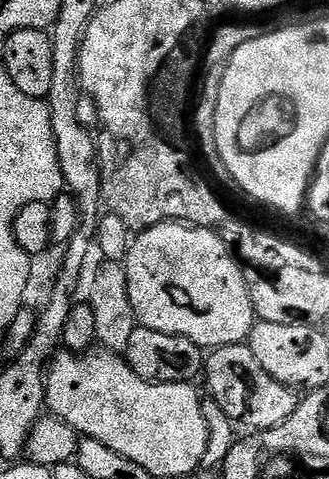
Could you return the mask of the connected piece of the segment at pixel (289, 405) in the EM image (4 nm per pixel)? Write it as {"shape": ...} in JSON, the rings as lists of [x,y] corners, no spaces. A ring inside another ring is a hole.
{"shape":[[[245,343],[212,350],[203,365],[203,381],[209,384],[208,396],[215,403],[219,403],[219,407],[223,407],[223,411],[227,411],[229,418],[238,426],[246,425],[249,431],[279,427],[279,423],[291,419],[299,400],[298,394],[294,390],[288,389],[286,385],[275,379],[271,379],[271,375],[267,375],[267,371],[263,371],[259,359],[255,359],[255,351],[251,351],[248,344]]]}

